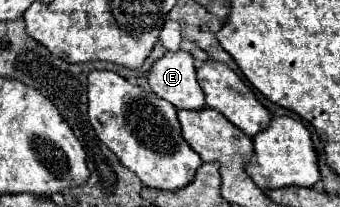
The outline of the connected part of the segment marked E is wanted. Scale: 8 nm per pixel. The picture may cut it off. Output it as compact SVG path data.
M186 51L164 53L150 69L150 89L176 109L204 109L204 91L196 81L194 57Z

